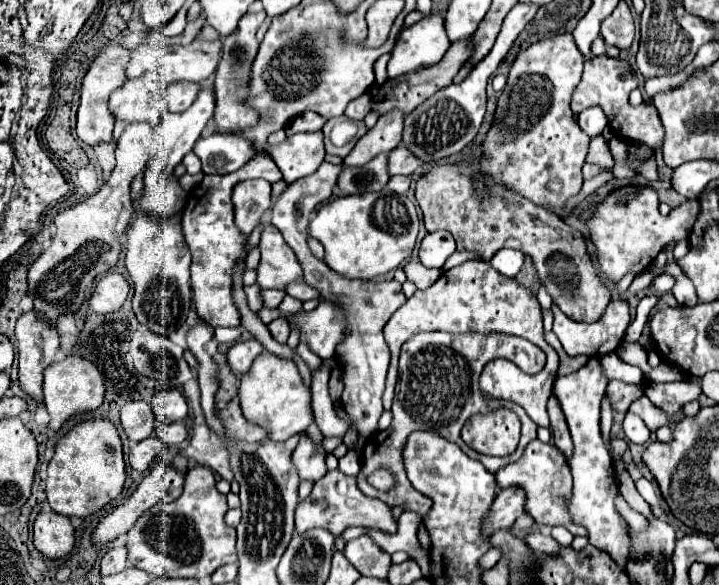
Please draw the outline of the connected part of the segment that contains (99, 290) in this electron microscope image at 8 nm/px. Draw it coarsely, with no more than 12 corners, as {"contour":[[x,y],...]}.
{"contour":[[108,273],[90,297],[96,313],[118,311],[128,297],[120,273]]}

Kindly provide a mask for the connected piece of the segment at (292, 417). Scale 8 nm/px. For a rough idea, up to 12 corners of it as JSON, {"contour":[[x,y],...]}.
{"contour":[[266,351],[240,377],[244,417],[272,441],[306,431],[310,389]]}

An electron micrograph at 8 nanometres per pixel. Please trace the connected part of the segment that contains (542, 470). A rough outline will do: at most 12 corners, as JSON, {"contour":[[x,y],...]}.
{"contour":[[538,439],[496,471],[496,483],[524,489],[538,525],[588,537],[566,511],[572,475],[564,453]]}

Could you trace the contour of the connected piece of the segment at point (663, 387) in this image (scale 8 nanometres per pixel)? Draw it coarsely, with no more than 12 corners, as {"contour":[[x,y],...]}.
{"contour":[[700,381],[651,382],[646,397],[668,415],[702,395]]}

